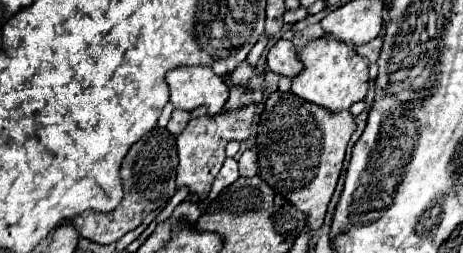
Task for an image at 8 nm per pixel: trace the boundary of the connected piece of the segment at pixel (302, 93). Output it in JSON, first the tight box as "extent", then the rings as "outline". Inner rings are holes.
{"extent":[292,38,368,112],"outline":[[[318,38],[306,44],[304,50],[300,50],[300,60],[304,64],[304,72],[300,72],[292,80],[292,92],[300,98],[306,98],[308,102],[320,104],[332,112],[348,110],[354,102],[364,100],[368,94],[368,58],[358,56],[356,50],[340,40],[334,38]]]}

